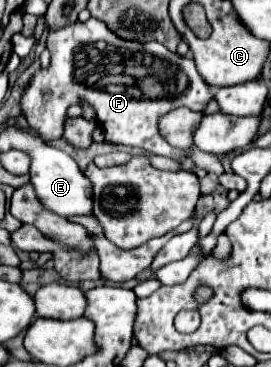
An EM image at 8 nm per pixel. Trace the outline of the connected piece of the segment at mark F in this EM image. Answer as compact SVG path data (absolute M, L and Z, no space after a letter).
M90 18L88 22L74 22L64 26L62 30L50 32L48 42L50 50L50 64L46 68L38 68L28 84L24 86L20 106L22 116L26 118L28 126L45 142L59 139L63 136L66 110L72 104L90 104L96 110L96 120L100 122L100 128L108 134L106 140L114 144L124 146L138 146L142 150L162 154L166 158L190 158L188 148L172 148L164 136L158 132L158 120L160 116L168 114L172 108L186 106L190 110L204 110L210 100L214 100L212 88L202 80L202 76L196 70L196 64L192 58L180 56L176 52L168 52L164 44L160 42L136 42L136 40L124 40L116 36L102 20Z

